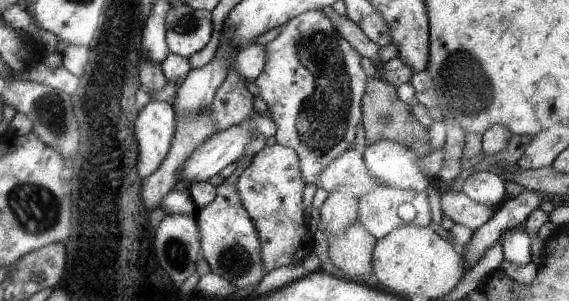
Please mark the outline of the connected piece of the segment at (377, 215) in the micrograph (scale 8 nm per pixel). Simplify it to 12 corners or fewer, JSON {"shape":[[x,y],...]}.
{"shape":[[377,186],[359,197],[359,221],[378,241],[431,223],[428,192]]}

